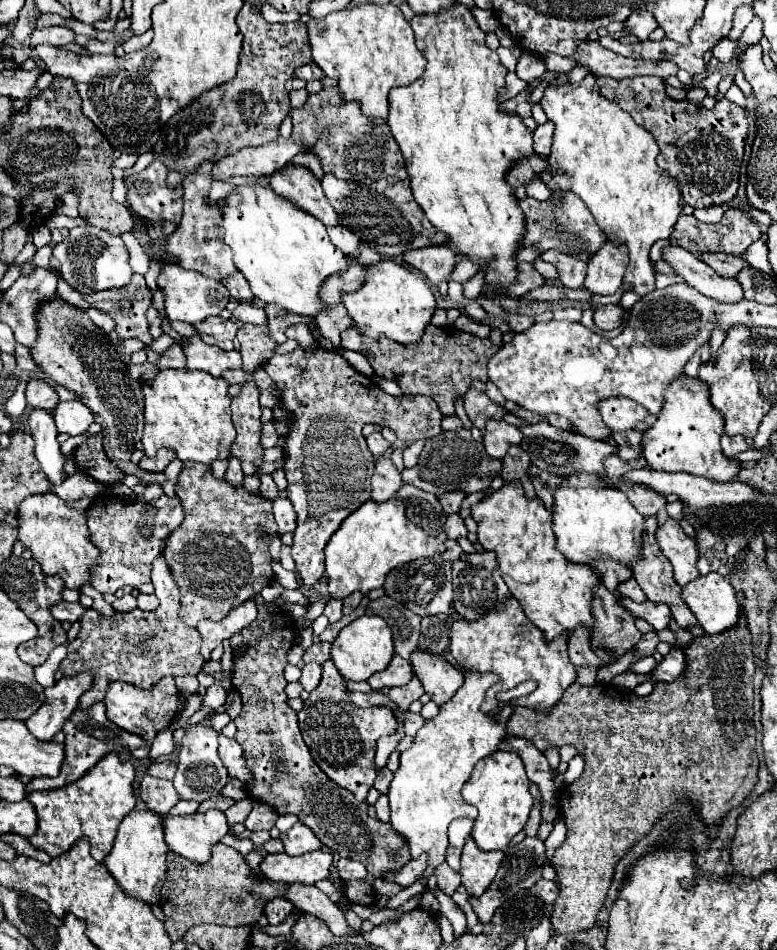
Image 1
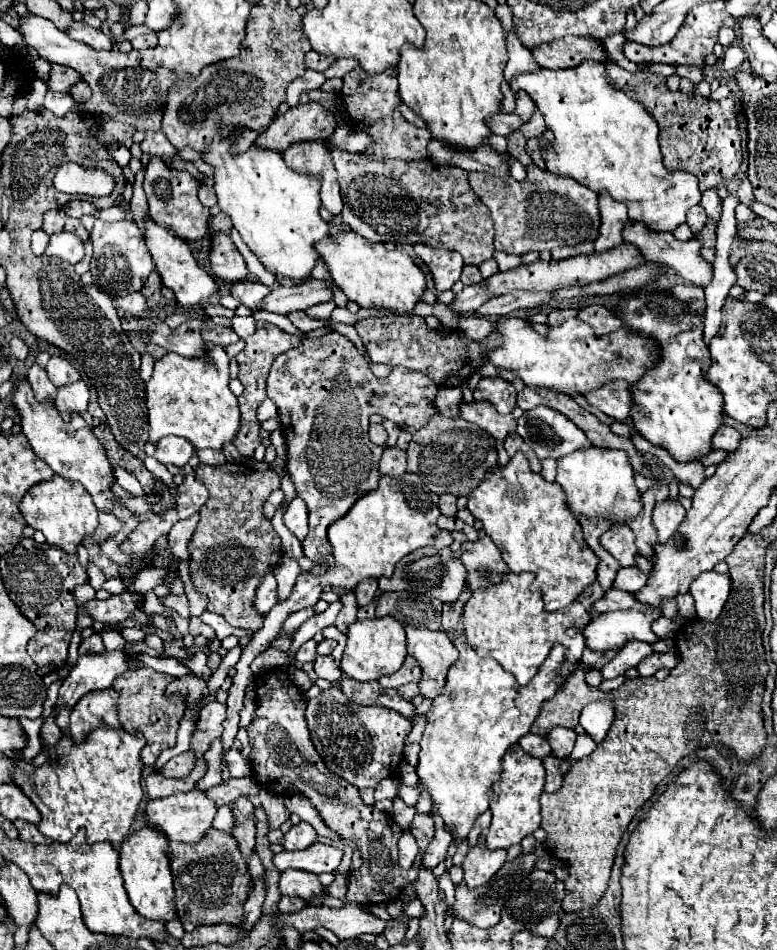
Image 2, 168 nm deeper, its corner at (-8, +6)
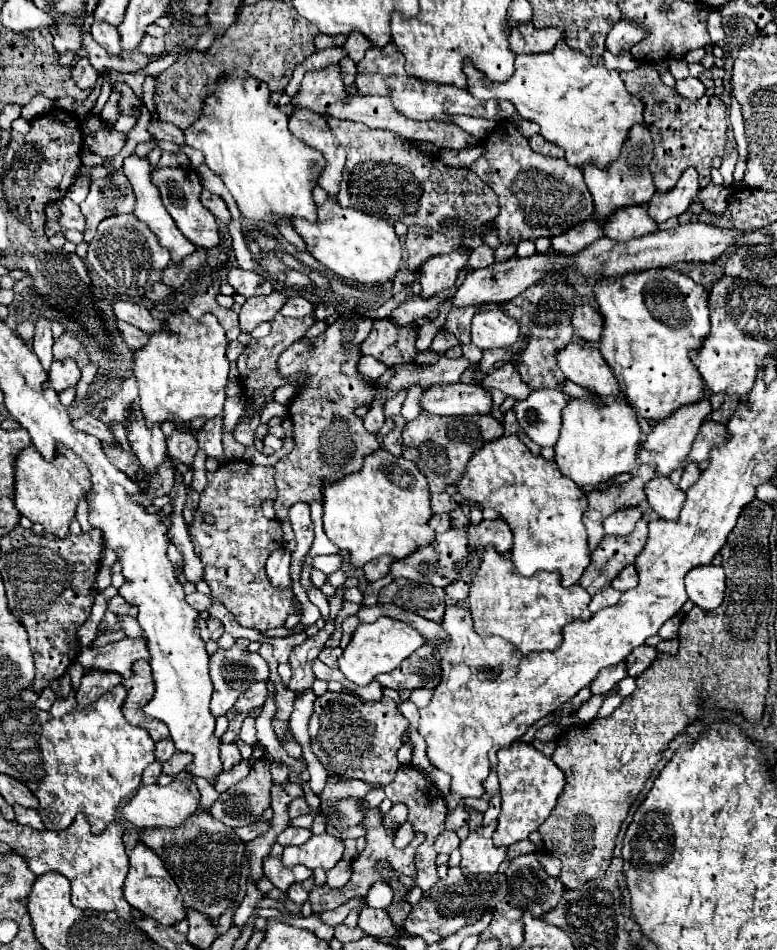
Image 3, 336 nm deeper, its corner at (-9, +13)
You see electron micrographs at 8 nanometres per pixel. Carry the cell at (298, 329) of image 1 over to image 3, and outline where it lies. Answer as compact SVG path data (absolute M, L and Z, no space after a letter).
M288 298L284 302L284 306L280 308L280 314L282 316L290 316L290 318L300 318L300 316L306 316L314 310L314 306L304 300L304 298Z

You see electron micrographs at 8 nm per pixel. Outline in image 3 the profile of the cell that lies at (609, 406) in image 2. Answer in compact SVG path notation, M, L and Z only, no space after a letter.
M570 342L556 354L556 360L564 376L578 386L590 388L600 396L620 396L618 380L614 380L598 346Z

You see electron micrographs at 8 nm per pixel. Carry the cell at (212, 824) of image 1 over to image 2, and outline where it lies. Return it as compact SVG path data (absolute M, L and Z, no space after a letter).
M193 789L181 795L173 795L173 797L163 797L163 799L155 799L147 803L147 821L157 827L159 831L163 831L171 841L179 841L179 843L199 843L205 835L205 831L211 829L211 823L215 819L217 807L211 799L205 797L203 791Z

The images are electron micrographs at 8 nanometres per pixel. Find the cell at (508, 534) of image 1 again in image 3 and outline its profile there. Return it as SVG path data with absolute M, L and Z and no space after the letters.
M500 436L492 442L486 442L466 464L466 474L456 480L456 490L464 500L472 500L482 508L494 508L500 512L500 518L508 522L514 534L514 550L512 562L518 572L526 577L537 571L558 571L562 574L562 586L572 586L580 580L586 564L590 564L588 536L582 524L582 514L588 510L586 494L560 472L554 460L546 460L542 456L534 456L520 438Z

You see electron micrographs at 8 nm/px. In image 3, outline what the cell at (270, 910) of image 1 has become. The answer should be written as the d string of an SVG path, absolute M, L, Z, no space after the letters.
M292 884L292 888L288 890L288 898L298 902L298 904L304 904L308 900L308 892L304 890L302 884Z

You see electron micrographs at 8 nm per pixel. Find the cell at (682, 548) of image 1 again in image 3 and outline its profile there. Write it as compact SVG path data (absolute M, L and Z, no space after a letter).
M656 476L652 478L646 488L644 488L646 496L648 496L648 504L652 506L652 510L664 518L664 520L678 520L682 504L684 504L684 492L674 486L670 482L670 478L666 476Z

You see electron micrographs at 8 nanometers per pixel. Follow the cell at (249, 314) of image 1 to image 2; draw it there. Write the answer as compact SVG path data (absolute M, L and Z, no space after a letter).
M245 281L245 283L233 285L231 293L233 293L233 297L235 297L241 305L245 305L245 307L249 307L249 309L253 311L253 309L259 307L259 303L265 299L265 295L269 295L269 289L267 289L265 285L261 285L261 283Z

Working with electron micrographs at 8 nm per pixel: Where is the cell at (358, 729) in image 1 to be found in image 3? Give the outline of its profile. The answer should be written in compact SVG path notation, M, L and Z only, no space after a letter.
M326 692L316 698L310 718L312 750L330 774L340 778L356 778L368 784L388 784L394 780L400 762L396 758L402 746L402 734L408 730L408 720L398 712L392 698L364 702L358 696L342 692Z

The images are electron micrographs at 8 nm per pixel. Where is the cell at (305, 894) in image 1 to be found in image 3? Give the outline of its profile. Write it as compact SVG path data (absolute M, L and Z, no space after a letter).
M268 854L264 858L264 876L280 890L288 890L292 884L296 882L302 882L306 878L312 876L312 872L308 868L302 868L302 866L294 866L294 868L286 868L280 860L280 856L272 856Z

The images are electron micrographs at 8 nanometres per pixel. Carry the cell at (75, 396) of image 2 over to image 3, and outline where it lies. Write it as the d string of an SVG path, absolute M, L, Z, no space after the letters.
M72 358L54 360L48 370L48 380L44 382L46 388L52 388L56 392L66 390L70 386L76 386L80 382L80 368Z

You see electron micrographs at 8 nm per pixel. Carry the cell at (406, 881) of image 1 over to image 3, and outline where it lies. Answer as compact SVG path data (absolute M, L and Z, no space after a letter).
M444 830L444 832L438 836L436 844L434 844L436 852L446 852L446 854L450 854L452 850L456 850L458 846L460 846L460 838L458 838L456 832L452 832L452 830Z

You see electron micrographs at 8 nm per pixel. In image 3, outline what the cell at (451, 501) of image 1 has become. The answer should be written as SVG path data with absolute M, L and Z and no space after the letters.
M442 492L442 494L432 494L430 506L432 506L432 512L434 512L434 514L440 514L440 512L450 512L450 510L454 510L458 504L454 502L454 498L452 498L450 494Z

